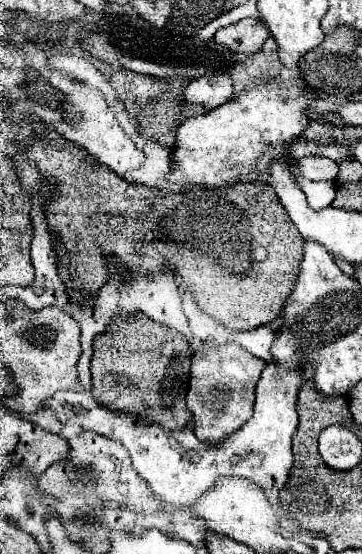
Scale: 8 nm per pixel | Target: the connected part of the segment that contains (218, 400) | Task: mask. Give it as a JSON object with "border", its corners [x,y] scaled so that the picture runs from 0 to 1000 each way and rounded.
{"border":[[[572,614],[561,628],[533,639],[517,736],[533,744],[533,776],[550,794],[605,801],[693,755],[704,697],[732,661],[732,650],[704,646],[649,617],[594,621],[588,614]]]}

